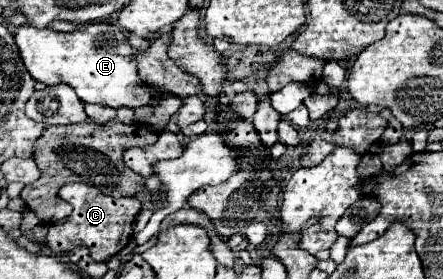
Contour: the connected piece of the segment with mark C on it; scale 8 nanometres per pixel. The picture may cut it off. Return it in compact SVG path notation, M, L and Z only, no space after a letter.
M69 183L59 189L59 197L73 205L73 213L49 227L47 247L51 249L51 253L65 253L79 245L85 245L95 261L107 261L131 241L133 223L137 213L141 211L141 201L137 197L115 199L103 195L97 187L89 187L87 183Z

